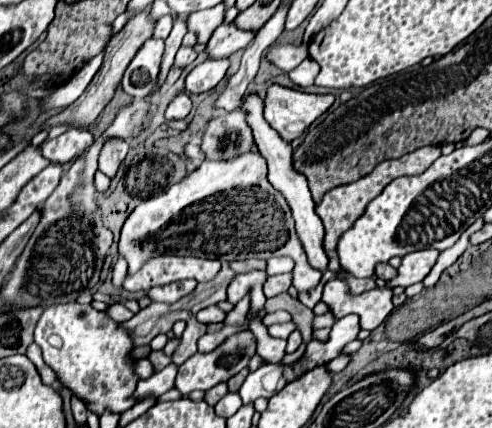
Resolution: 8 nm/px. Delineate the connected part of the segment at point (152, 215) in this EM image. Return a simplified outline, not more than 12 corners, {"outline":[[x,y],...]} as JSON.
{"outline":[[253,153],[203,161],[123,223],[129,275],[159,255],[307,263]]}

